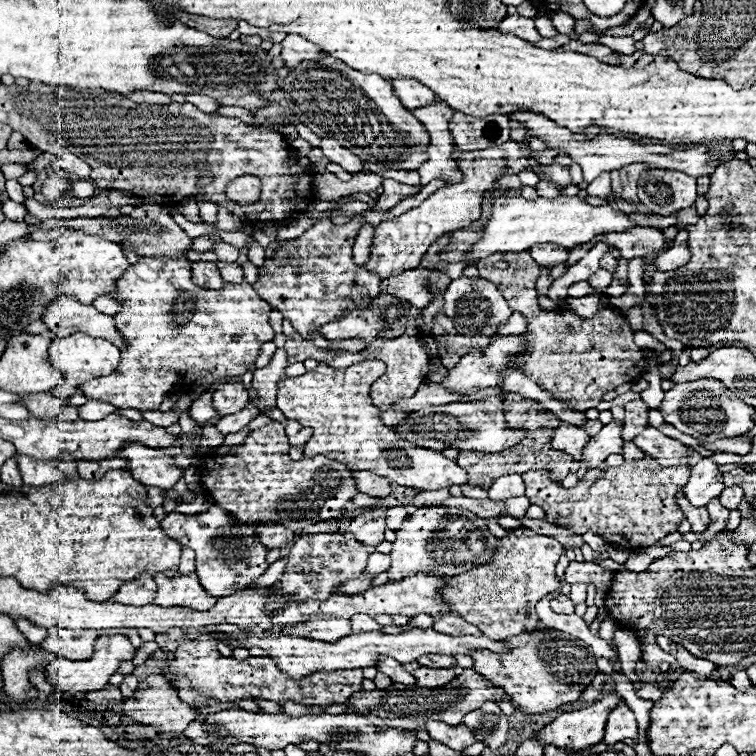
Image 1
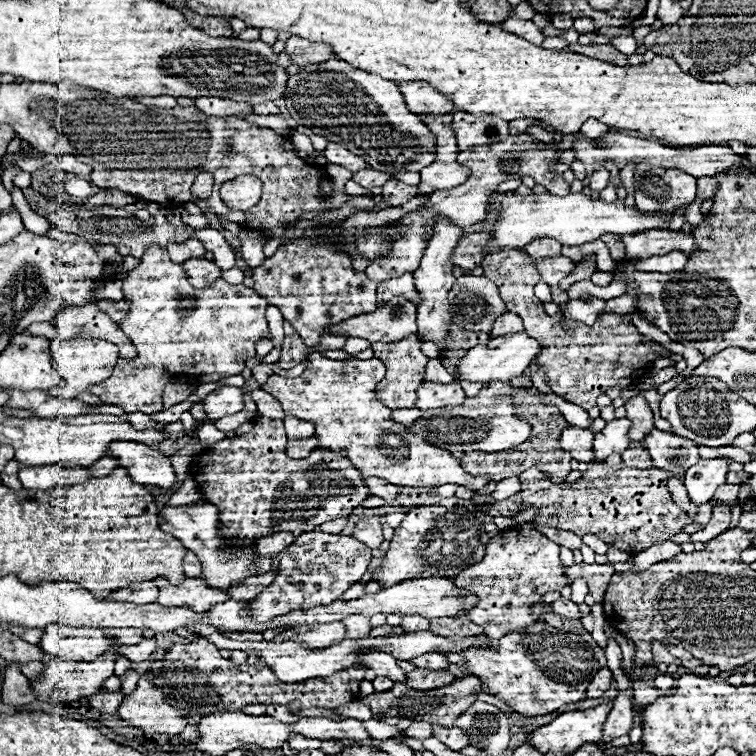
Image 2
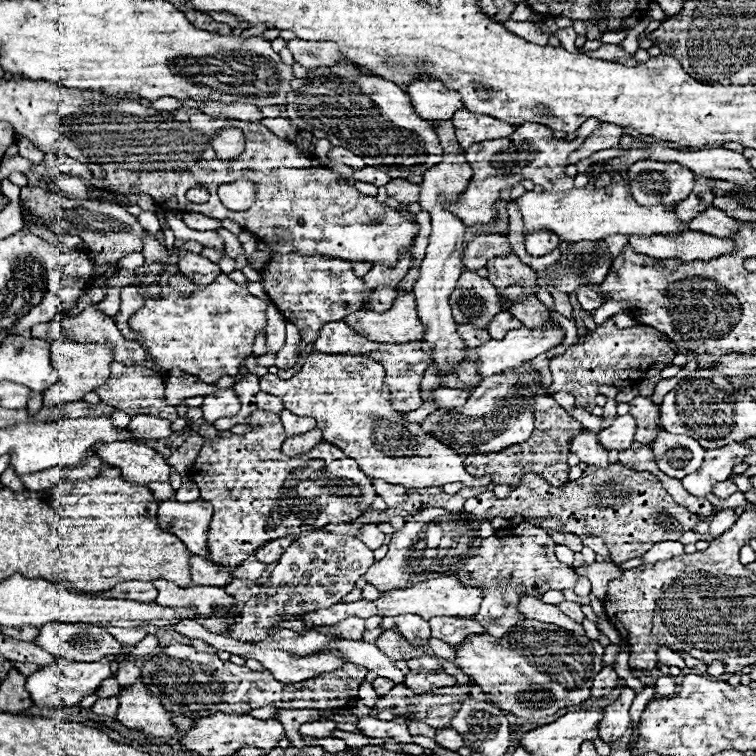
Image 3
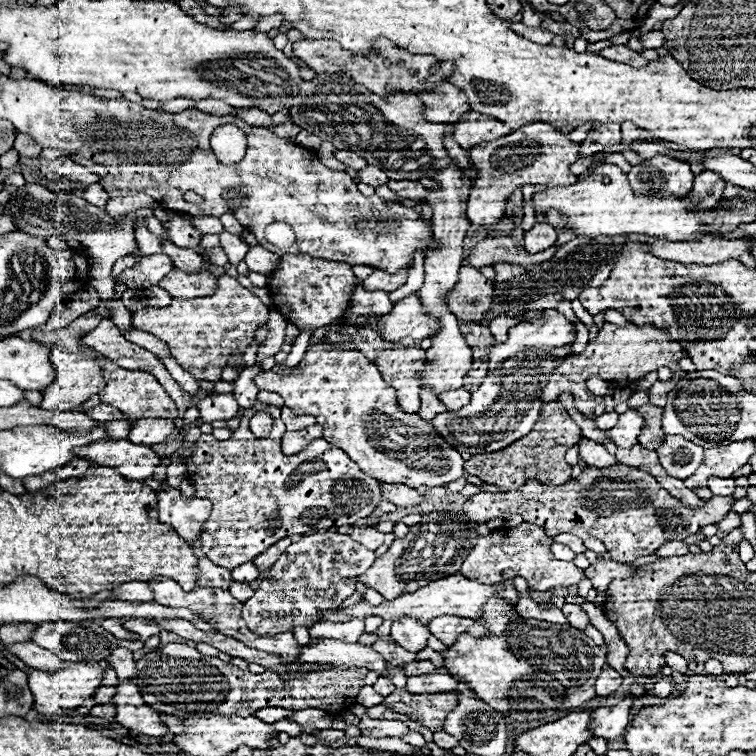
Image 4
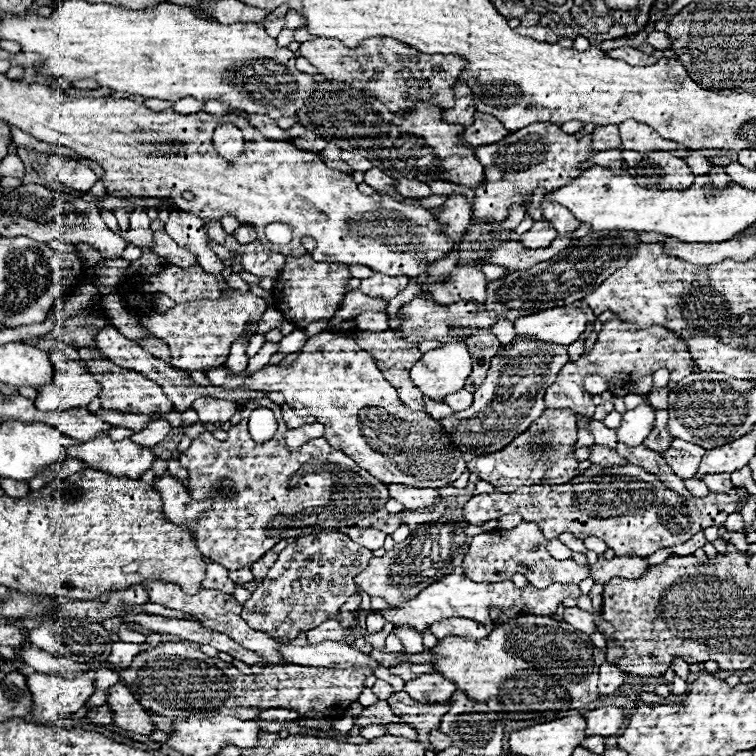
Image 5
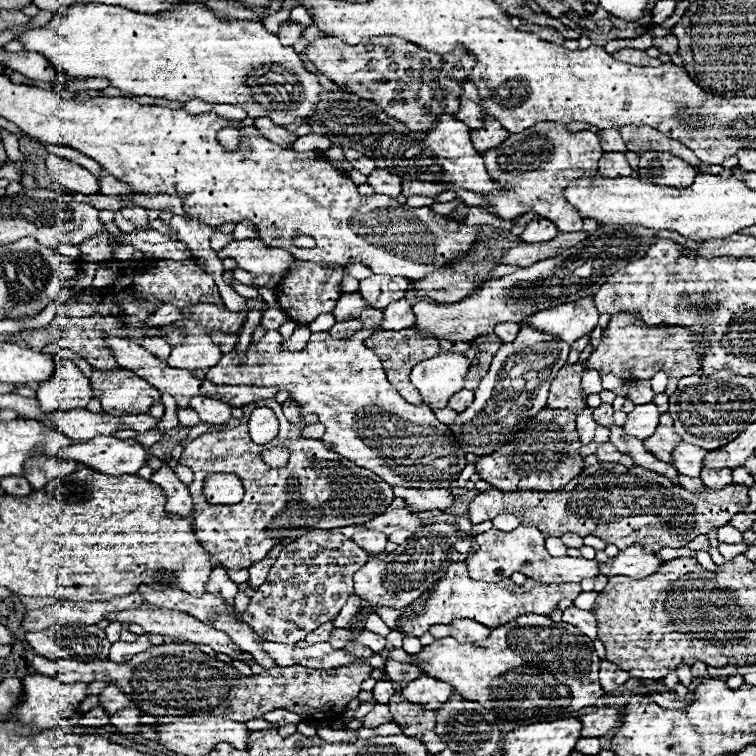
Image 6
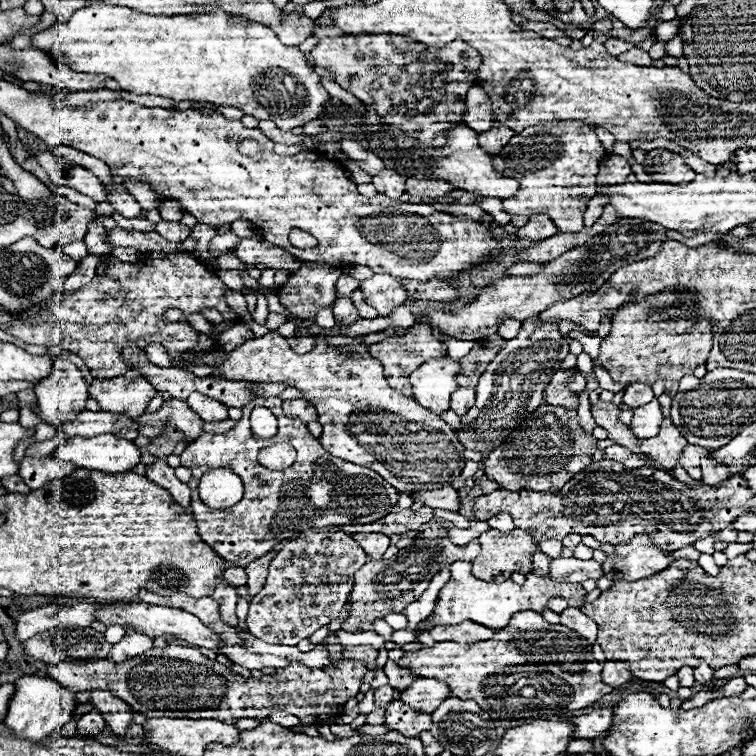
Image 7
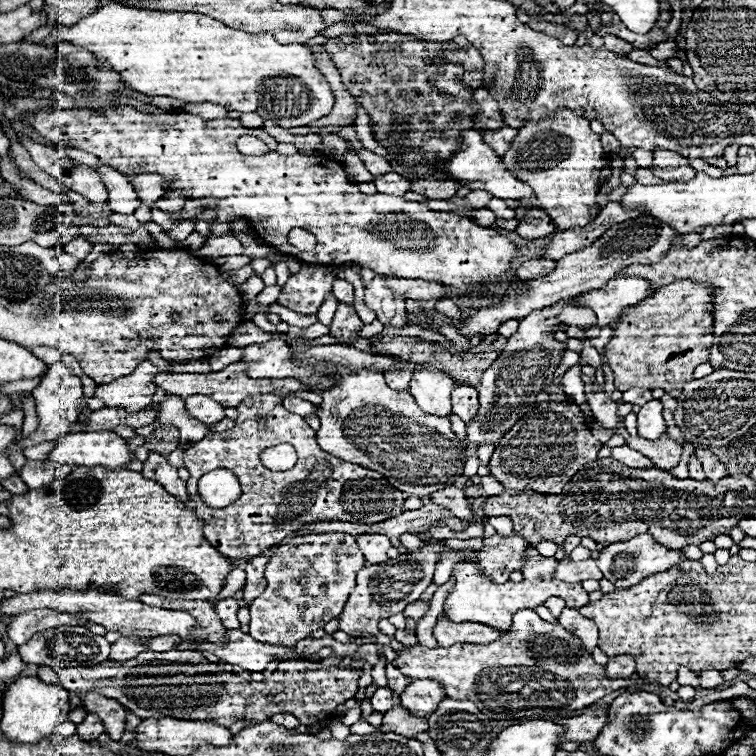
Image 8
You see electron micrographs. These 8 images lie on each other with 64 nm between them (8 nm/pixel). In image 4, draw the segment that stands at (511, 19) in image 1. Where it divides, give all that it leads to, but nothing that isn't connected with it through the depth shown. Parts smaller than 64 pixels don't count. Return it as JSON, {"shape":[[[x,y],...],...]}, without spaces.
{"shape":[[[518,22],[518,24],[510,24],[510,28],[512,28],[516,34],[520,34],[520,36],[524,36],[524,38],[536,42],[536,44],[550,44],[552,38],[554,38],[552,32],[542,30],[542,28],[528,28],[528,26],[524,26],[522,22]]]}

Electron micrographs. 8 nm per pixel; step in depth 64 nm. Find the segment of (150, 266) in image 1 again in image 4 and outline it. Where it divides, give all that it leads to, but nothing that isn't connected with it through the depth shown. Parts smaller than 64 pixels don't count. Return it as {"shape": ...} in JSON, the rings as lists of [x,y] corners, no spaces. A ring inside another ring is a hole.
{"shape":[[[134,216],[134,238],[138,242],[138,248],[144,256],[158,254],[160,252],[160,238],[154,236],[146,226],[142,216]],[[228,274],[218,278],[214,296],[194,298],[190,302],[172,302],[166,308],[144,308],[134,312],[134,328],[154,334],[170,348],[172,358],[200,380],[220,380],[222,370],[234,350],[244,352],[254,340],[254,330],[270,316],[268,306]],[[104,366],[104,378],[106,378],[106,388],[98,394],[102,404],[114,406],[120,412],[124,412],[128,418],[138,420],[138,418],[170,418],[174,420],[178,416],[174,402],[168,396],[162,396],[162,386],[158,380],[140,370],[127,370],[120,366]]]}

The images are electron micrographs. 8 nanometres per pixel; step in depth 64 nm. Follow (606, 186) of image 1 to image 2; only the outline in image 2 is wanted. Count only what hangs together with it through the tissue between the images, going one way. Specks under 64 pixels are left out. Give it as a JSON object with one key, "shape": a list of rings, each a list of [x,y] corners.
{"shape":[[[601,168],[598,171],[592,174],[592,178],[590,178],[590,188],[594,190],[594,192],[600,192],[600,190],[604,190],[606,188],[606,184],[609,183],[609,171]]]}

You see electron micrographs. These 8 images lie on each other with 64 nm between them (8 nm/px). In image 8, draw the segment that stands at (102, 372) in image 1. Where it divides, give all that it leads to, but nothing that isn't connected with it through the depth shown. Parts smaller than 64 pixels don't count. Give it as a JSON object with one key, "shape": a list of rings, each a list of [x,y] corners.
{"shape":[[[56,362],[54,366],[48,368],[48,372],[46,372],[44,380],[40,382],[40,386],[36,386],[32,390],[32,396],[34,396],[34,402],[36,402],[38,432],[44,436],[44,440],[52,442],[52,440],[68,434],[70,428],[78,420],[78,400],[84,396],[80,378],[74,376],[72,370],[68,366],[64,366],[64,362]]]}

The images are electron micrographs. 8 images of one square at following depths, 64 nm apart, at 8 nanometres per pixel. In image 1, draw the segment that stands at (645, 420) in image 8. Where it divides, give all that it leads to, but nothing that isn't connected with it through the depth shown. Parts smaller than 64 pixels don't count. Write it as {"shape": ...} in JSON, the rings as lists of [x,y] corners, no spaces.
{"shape":[[[610,422],[606,424],[584,448],[584,460],[582,464],[586,468],[594,468],[596,464],[604,462],[610,454],[622,454],[624,440],[622,440],[622,428],[624,422]]]}

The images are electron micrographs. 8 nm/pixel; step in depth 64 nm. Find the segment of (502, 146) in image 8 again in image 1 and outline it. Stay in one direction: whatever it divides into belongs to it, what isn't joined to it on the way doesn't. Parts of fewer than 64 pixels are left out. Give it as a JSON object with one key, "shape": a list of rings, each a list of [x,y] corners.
{"shape":[[[454,112],[450,120],[450,132],[454,134],[458,150],[484,150],[510,138],[508,122],[510,118],[504,114],[472,118],[468,114]]]}

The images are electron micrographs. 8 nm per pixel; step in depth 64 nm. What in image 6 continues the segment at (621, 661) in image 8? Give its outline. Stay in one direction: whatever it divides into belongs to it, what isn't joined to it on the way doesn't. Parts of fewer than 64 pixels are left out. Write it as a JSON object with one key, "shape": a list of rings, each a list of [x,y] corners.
{"shape":[[[604,660],[600,664],[600,684],[606,692],[616,692],[626,680],[630,678],[628,672],[624,672],[622,668],[618,668],[616,664]]]}

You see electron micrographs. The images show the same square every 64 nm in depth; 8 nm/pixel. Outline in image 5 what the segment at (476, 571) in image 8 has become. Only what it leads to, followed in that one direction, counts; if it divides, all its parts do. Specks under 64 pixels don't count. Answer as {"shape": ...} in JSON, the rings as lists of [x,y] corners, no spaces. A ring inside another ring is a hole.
{"shape":[[[456,566],[448,576],[442,580],[430,584],[424,588],[416,598],[404,602],[402,606],[396,606],[388,612],[378,612],[394,626],[412,626],[416,632],[428,630],[434,622],[446,620],[446,618],[470,618],[480,624],[504,624],[508,620],[514,620],[520,614],[538,614],[538,616],[552,616],[558,608],[558,604],[564,598],[578,598],[582,592],[578,584],[554,583],[548,588],[532,588],[530,584],[526,588],[516,588],[510,580],[486,584],[486,582],[472,582],[464,576],[464,568]],[[490,608],[498,608],[502,614],[498,620],[490,618]]]}

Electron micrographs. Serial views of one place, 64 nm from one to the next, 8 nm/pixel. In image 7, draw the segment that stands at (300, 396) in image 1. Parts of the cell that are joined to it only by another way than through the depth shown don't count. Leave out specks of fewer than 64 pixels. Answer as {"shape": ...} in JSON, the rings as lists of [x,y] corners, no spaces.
{"shape":[[[268,332],[266,336],[262,336],[262,338],[252,338],[252,340],[244,342],[242,346],[238,346],[236,350],[232,350],[232,352],[230,352],[230,358],[228,358],[220,368],[214,368],[212,376],[224,376],[226,380],[248,380],[248,382],[286,382],[288,386],[302,390],[302,392],[306,394],[306,400],[318,410],[320,424],[322,424],[322,428],[324,428],[324,430],[322,430],[322,436],[320,436],[318,440],[320,440],[320,444],[324,446],[324,450],[330,452],[330,454],[336,456],[336,458],[346,460],[346,462],[352,462],[352,464],[358,464],[358,466],[376,470],[384,480],[388,480],[388,482],[390,482],[394,488],[398,488],[400,492],[406,492],[406,494],[408,494],[408,492],[418,492],[418,490],[424,492],[424,490],[428,490],[428,488],[444,488],[444,484],[452,484],[452,482],[462,474],[464,462],[466,462],[466,458],[464,458],[464,446],[462,446],[460,440],[456,438],[456,432],[452,430],[452,426],[450,426],[448,422],[444,422],[440,416],[436,416],[436,414],[428,412],[426,408],[422,408],[414,398],[408,398],[408,396],[404,396],[402,392],[390,388],[388,382],[386,382],[386,378],[384,378],[382,364],[378,364],[378,360],[372,358],[368,350],[360,348],[360,342],[354,342],[354,344],[350,344],[350,346],[346,346],[346,350],[352,350],[352,352],[360,354],[360,360],[350,360],[350,358],[344,356],[344,352],[334,350],[332,346],[328,346],[328,344],[324,344],[324,342],[318,342],[318,344],[314,346],[314,350],[308,352],[308,354],[294,354],[284,337],[280,336],[278,332]]]}

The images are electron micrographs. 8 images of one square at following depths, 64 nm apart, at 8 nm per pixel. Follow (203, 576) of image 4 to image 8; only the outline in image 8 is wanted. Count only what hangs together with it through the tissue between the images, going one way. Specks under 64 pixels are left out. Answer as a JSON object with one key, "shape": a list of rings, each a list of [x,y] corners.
{"shape":[[[234,598],[220,600],[218,606],[216,606],[216,614],[220,616],[224,628],[228,628],[228,630],[240,628],[240,622],[238,622],[238,618],[236,618],[236,612],[238,612],[238,602],[236,602]]]}

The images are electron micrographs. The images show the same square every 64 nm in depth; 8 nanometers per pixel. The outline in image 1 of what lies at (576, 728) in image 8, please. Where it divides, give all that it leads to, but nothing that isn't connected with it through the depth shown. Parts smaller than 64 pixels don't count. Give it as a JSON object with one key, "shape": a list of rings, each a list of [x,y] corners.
{"shape":[[[624,700],[610,712],[610,718],[606,722],[604,730],[604,742],[606,744],[616,744],[624,738],[636,738],[638,726],[632,710],[624,704]]]}

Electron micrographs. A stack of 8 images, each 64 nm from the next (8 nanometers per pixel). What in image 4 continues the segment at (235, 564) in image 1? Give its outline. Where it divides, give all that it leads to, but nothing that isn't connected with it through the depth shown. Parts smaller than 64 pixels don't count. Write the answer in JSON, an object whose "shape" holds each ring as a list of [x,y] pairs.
{"shape":[[[166,484],[166,488],[158,492],[160,522],[170,524],[192,546],[196,546],[196,540],[198,540],[200,530],[202,530],[202,522],[210,516],[210,510],[212,510],[212,502],[210,500],[204,500],[204,498],[186,498],[186,496],[182,496],[180,488],[172,488],[172,486]]]}

